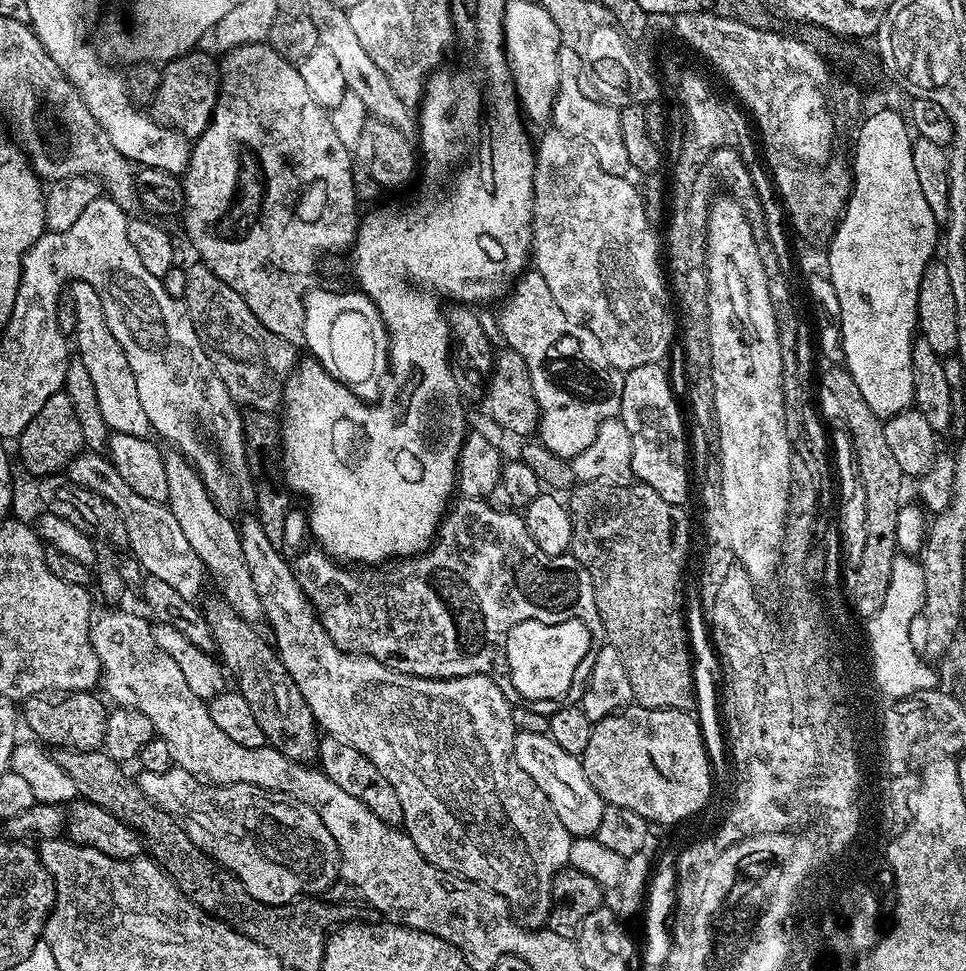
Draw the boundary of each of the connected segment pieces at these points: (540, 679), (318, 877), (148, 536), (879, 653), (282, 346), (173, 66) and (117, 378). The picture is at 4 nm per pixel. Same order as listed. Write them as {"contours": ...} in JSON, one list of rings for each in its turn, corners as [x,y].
{"contours":[[[[534,622],[516,626],[508,636],[508,662],[510,674],[507,679],[513,688],[524,698],[534,702],[546,702],[562,697],[572,686],[573,680],[585,675],[596,658],[594,634],[590,634],[590,624],[564,624],[564,626],[540,626]]],[[[175,766],[166,770],[166,774],[140,772],[138,783],[151,804],[179,820],[188,837],[220,867],[240,879],[245,890],[258,902],[290,904],[300,897],[316,898],[337,883],[340,854],[336,843],[334,838],[330,838],[330,830],[326,830],[322,818],[318,818],[306,802],[298,802],[298,798],[287,796],[285,792],[271,792],[253,784],[205,782],[201,777]]],[[[80,451],[68,463],[66,479],[98,494],[106,502],[110,502],[110,506],[114,506],[118,514],[122,514],[122,522],[126,522],[127,547],[131,555],[138,558],[147,575],[162,578],[162,582],[167,582],[174,590],[178,590],[182,598],[190,601],[197,599],[196,595],[204,588],[206,569],[202,558],[194,554],[194,546],[186,542],[186,534],[182,534],[182,526],[178,526],[178,518],[174,518],[167,503],[159,504],[150,498],[142,498],[142,494],[133,490],[122,479],[122,474],[114,470],[104,452]]],[[[898,554],[894,558],[894,570],[890,570],[890,586],[886,586],[886,602],[882,610],[872,613],[866,620],[868,626],[868,648],[872,651],[870,662],[876,668],[880,684],[888,692],[901,696],[915,696],[922,690],[937,687],[938,680],[932,673],[933,665],[916,652],[910,642],[911,624],[921,616],[926,598],[923,566],[919,559],[908,554]]],[[[199,262],[193,264],[193,268],[187,269],[186,294],[183,302],[188,308],[190,318],[194,322],[194,330],[202,342],[208,360],[214,366],[218,378],[224,380],[226,390],[232,395],[237,405],[248,410],[275,413],[275,408],[277,411],[281,407],[284,398],[284,384],[298,363],[298,355],[296,356],[295,350],[292,349],[295,347],[284,336],[266,330],[262,322],[254,318],[250,306],[246,306],[246,302],[242,302],[240,295],[230,290],[230,286],[222,282],[222,278],[215,276],[204,264]]],[[[193,50],[163,65],[158,94],[150,105],[151,115],[157,124],[180,132],[190,142],[206,130],[220,93],[220,64],[214,57],[200,51]]],[[[73,280],[70,284],[72,288],[72,312],[76,315],[76,342],[74,338],[74,348],[78,351],[78,357],[86,366],[87,373],[90,374],[91,381],[94,382],[95,397],[98,398],[98,409],[102,412],[105,424],[112,432],[122,434],[132,434],[134,436],[148,436],[150,425],[146,418],[146,410],[142,410],[142,401],[138,399],[138,382],[134,382],[134,370],[130,370],[130,362],[126,362],[126,354],[122,346],[118,346],[118,338],[106,326],[106,314],[102,310],[102,298],[94,294],[94,286],[90,286],[81,280]]]]}

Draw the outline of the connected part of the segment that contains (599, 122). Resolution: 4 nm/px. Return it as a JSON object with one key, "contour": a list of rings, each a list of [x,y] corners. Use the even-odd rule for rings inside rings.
{"contour":[[[566,47],[559,49],[560,53],[560,91],[555,101],[551,123],[567,136],[581,140],[598,158],[602,170],[615,176],[627,177],[632,163],[630,154],[626,152],[626,142],[622,136],[622,122],[620,121],[620,108],[613,106],[595,95],[587,96],[580,85],[580,71],[582,65],[578,54]],[[596,99],[596,100],[595,100]],[[556,123],[556,124],[555,124]]]}

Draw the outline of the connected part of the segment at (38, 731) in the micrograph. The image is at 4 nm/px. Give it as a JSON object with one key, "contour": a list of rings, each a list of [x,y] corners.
{"contour":[[[95,691],[69,692],[55,704],[55,699],[37,694],[23,701],[22,724],[33,732],[35,739],[53,749],[69,748],[79,752],[94,752],[104,747],[109,709],[104,709],[105,701],[96,697]]]}

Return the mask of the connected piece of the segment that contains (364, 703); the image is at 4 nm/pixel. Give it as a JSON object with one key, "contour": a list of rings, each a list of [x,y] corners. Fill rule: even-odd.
{"contour":[[[253,519],[252,521],[239,521],[238,531],[242,542],[242,554],[246,558],[250,578],[254,580],[254,590],[258,590],[258,598],[262,602],[263,617],[272,626],[273,638],[271,637],[271,639],[274,641],[276,652],[280,656],[282,666],[286,666],[290,678],[294,678],[294,686],[298,686],[302,698],[306,698],[306,706],[310,706],[317,725],[327,735],[338,738],[342,742],[354,746],[354,750],[366,754],[366,758],[370,758],[370,762],[374,762],[374,766],[378,766],[378,770],[382,770],[382,778],[386,778],[386,782],[390,782],[390,786],[394,786],[394,794],[398,794],[398,802],[402,802],[403,831],[408,833],[408,837],[412,839],[416,849],[434,867],[439,868],[445,874],[455,874],[457,877],[472,880],[476,884],[483,884],[491,892],[496,892],[499,896],[504,897],[515,911],[517,908],[521,912],[518,920],[525,928],[529,930],[543,929],[547,925],[548,915],[552,909],[552,883],[558,873],[568,864],[570,846],[574,838],[568,833],[566,826],[562,826],[558,814],[554,814],[546,794],[542,794],[542,790],[513,760],[513,744],[518,733],[518,726],[516,726],[515,718],[512,717],[512,704],[504,697],[503,690],[495,684],[497,681],[492,676],[456,676],[453,680],[427,680],[421,676],[398,674],[394,670],[382,666],[382,662],[369,656],[357,656],[345,652],[343,648],[339,648],[332,641],[330,634],[326,634],[322,622],[316,617],[316,611],[312,609],[311,602],[308,601],[306,594],[300,589],[294,578],[291,563],[280,557],[281,549],[272,544],[270,538],[266,538],[266,530],[260,528],[259,521]]]}

